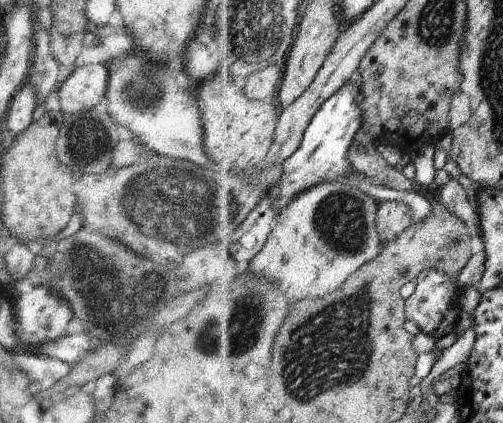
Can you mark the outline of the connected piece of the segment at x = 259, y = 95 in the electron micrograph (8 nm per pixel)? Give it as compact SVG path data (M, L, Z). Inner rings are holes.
M282 64L269 66L267 70L251 74L243 84L243 90L250 99L274 101L285 80L285 72Z

